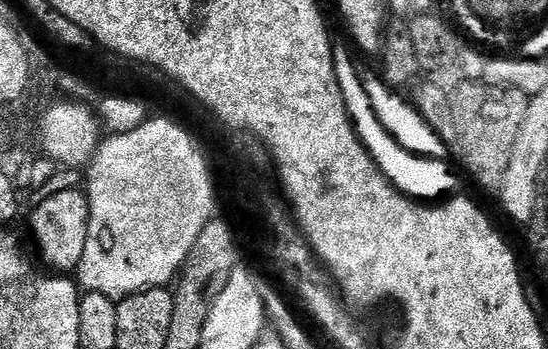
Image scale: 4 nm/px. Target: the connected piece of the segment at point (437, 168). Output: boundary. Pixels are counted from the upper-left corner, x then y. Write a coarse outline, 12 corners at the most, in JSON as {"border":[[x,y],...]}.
{"border":[[334,42],[335,73],[357,136],[411,199],[456,192],[444,159],[413,155],[375,117],[350,44]]}

